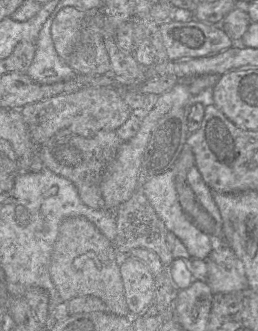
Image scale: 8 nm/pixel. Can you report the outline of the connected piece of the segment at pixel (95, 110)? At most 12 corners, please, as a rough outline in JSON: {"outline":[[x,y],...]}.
{"outline":[[84,87],[20,109],[35,146],[116,131],[123,89]]}

